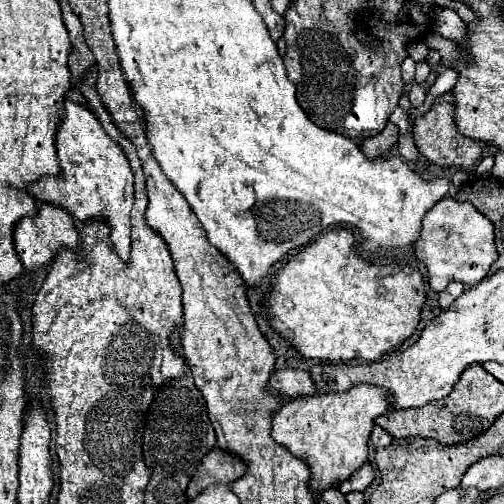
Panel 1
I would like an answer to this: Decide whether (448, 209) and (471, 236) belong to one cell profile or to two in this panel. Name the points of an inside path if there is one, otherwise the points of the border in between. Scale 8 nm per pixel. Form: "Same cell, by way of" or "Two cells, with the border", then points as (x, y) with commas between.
Same cell, by way of (458, 224)

